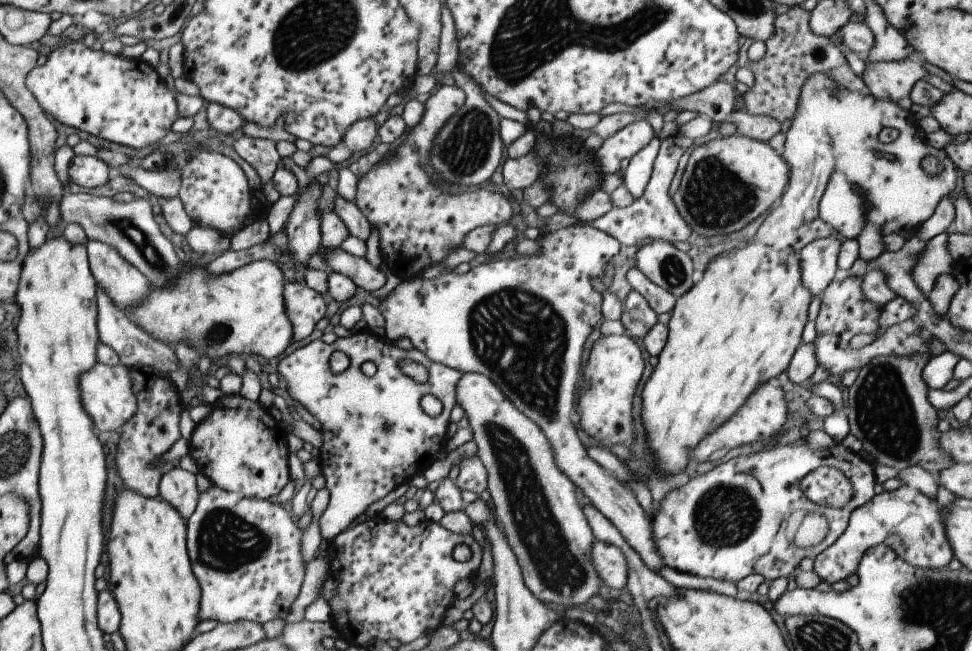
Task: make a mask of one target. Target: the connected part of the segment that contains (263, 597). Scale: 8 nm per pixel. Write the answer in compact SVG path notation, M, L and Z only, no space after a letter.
M213 486L198 494L195 510L184 520L184 524L191 570L201 588L197 612L199 621L254 621L263 625L282 618L288 612L300 592L306 569L300 554L302 531L296 526L292 515L289 516L279 504L269 500L237 497Z

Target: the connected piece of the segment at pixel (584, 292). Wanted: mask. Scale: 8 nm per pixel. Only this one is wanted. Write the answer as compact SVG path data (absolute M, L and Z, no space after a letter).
M573 225L568 228L559 228L547 234L540 234L535 238L537 242L537 252L535 254L525 254L519 256L519 258L510 258L509 260L500 260L498 255L494 256L495 261L487 261L480 265L471 268L465 274L454 274L451 271L444 271L438 275L434 280L423 280L417 279L411 280L411 282L400 281L385 298L380 299L378 310L381 312L381 316L385 320L384 327L384 338L389 341L395 342L401 338L405 338L411 342L411 345L416 350L419 350L428 360L433 363L438 363L453 370L459 370L459 372L465 373L478 373L487 376L489 380L505 394L505 398L511 400L511 404L521 412L525 414L529 420L533 420L535 424L539 424L539 428L543 430L543 434L549 438L549 446L553 448L553 458L557 462L557 468L561 470L569 478L573 480L573 486L577 486L585 498L589 498L589 502L621 532L621 536L625 538L625 542L639 554L639 558L643 560L643 564L649 568L649 570L657 570L659 566L665 568L665 564L659 560L661 556L657 556L657 552L653 548L657 548L657 544L653 544L653 536L651 536L651 530L649 530L649 520L645 518L645 514L641 514L641 508L635 500L635 496L621 484L617 482L615 478L611 478L609 474L605 474L605 470L601 469L583 450L582 444L577 438L575 428L573 427L572 420L569 418L571 410L573 410L575 403L575 392L577 384L577 376L579 372L579 366L581 366L581 354L583 354L583 344L585 339L590 334L593 327L597 324L598 320L601 320L601 296L598 289L600 278L604 274L604 266L608 264L608 260L615 256L620 247L620 243L615 238L593 228L589 225Z

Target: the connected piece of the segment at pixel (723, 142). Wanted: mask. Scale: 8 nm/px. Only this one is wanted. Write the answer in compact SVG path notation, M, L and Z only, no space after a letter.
M735 134L711 140L691 150L672 200L694 235L724 236L739 231L765 214L781 198L789 180L789 166L768 142Z

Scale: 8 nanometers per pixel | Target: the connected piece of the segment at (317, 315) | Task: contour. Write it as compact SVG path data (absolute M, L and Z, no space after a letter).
M295 282L284 284L285 314L293 324L293 341L303 340L323 318L328 298Z

